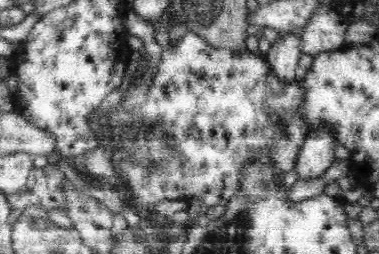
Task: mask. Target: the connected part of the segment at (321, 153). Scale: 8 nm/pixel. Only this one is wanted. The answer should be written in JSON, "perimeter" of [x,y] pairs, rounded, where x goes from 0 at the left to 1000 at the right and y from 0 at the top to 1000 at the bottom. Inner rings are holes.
{"perimeter":[[[879,520],[813,524],[781,630],[789,705],[847,693],[881,638],[879,579],[892,551]]]}

